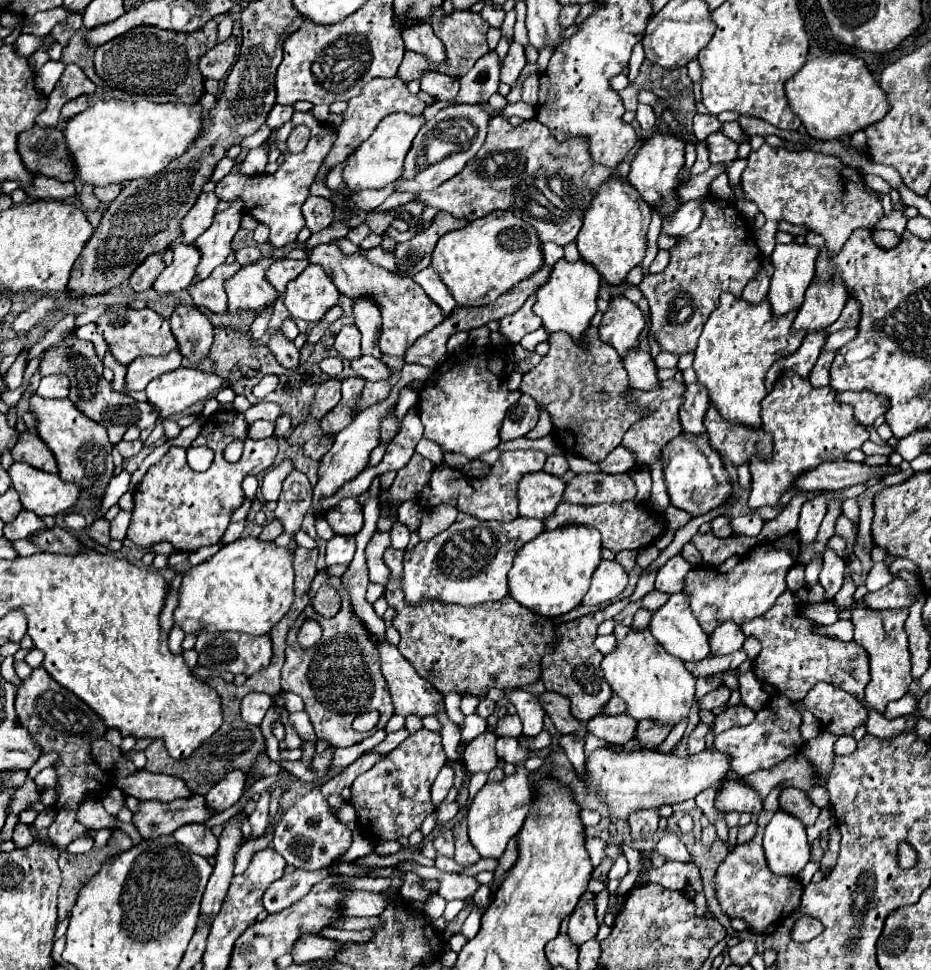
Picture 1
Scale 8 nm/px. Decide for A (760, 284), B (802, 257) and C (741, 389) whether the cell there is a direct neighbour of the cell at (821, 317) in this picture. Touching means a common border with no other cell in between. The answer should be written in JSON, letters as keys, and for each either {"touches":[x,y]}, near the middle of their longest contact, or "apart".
{"A":"apart","B":{"touches":[804,295]},"C":{"touches":[797,329]}}

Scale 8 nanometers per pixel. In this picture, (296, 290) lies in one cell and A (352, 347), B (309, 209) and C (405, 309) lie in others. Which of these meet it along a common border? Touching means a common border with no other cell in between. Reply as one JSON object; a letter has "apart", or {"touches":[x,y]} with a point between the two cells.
{"A":"apart","B":"apart","C":{"touches":[328,275]}}

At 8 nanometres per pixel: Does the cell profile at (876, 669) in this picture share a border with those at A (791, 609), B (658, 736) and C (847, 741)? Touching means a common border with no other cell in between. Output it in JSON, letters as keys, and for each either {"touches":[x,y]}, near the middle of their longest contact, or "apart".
{"A":{"touches":[868,665]},"B":"apart","C":"apart"}

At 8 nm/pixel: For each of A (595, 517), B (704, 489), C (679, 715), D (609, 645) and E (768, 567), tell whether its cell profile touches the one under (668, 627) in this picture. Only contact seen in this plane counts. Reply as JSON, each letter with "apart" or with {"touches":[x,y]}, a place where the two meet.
{"A":"apart","B":"apart","C":{"touches":[663,646]},"D":"apart","E":{"touches":[693,614]}}

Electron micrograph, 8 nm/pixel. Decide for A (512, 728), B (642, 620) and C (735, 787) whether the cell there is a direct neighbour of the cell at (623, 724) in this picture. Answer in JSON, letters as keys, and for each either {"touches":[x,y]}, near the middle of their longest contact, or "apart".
{"A":"apart","B":"apart","C":"apart"}

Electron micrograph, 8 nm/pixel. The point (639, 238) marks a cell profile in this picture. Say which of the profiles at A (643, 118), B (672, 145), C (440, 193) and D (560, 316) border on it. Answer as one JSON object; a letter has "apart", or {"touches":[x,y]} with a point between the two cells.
{"A":"apart","B":{"touches":[639,193]},"C":{"touches":[589,203]},"D":{"touches":[592,265]}}

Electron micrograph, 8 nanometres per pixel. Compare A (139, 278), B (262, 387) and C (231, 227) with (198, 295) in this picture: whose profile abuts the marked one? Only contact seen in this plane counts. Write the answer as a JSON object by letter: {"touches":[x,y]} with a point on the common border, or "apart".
{"A":"apart","B":"apart","C":{"touches":[209,274]}}

